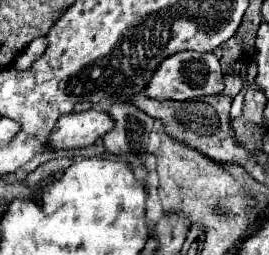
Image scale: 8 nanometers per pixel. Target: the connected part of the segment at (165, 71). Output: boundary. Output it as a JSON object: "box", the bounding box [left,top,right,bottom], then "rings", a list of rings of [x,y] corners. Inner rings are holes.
{"box":[145,52,225,100],"rings":[[[179,52],[177,56],[169,56],[161,68],[153,74],[153,80],[149,82],[149,88],[145,88],[145,96],[157,98],[157,100],[195,100],[199,96],[211,96],[221,94],[225,90],[223,70],[219,64],[219,58],[209,52]]]}

